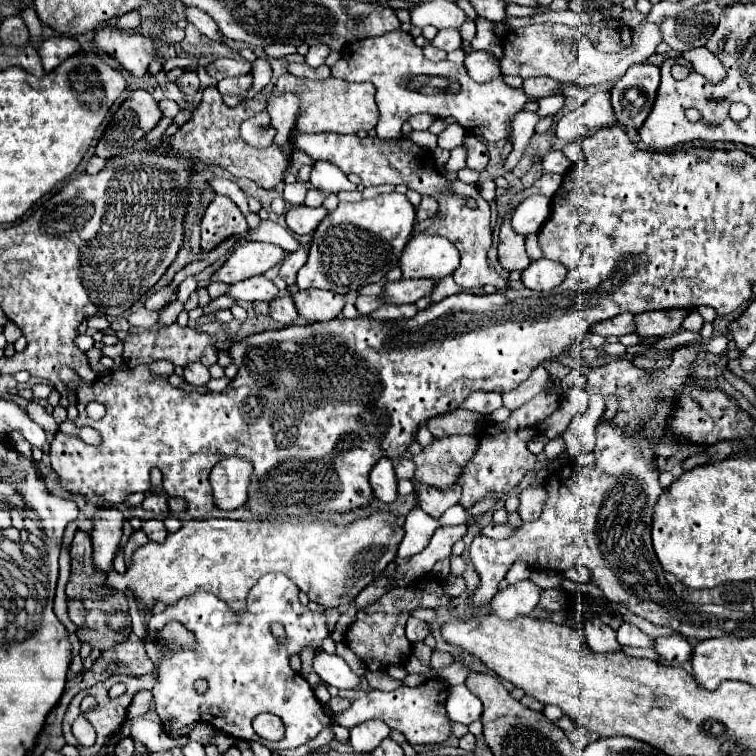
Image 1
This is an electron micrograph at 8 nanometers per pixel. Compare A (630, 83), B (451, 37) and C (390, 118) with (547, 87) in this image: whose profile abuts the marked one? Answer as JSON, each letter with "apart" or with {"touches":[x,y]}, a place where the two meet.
{"A":"apart","B":"apart","C":{"touches":[526,93]}}

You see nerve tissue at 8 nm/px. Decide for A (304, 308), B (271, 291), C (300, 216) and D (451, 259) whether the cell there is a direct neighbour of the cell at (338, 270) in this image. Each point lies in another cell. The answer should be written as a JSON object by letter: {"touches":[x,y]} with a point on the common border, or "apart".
{"A":{"touches":[324,289]},"B":"apart","C":{"touches":[319,224]},"D":{"touches":[403,249]}}

